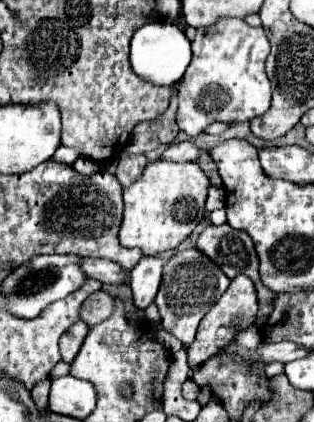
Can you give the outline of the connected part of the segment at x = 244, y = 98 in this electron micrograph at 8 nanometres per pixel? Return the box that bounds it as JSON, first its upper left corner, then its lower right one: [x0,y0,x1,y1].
[177,19,271,137]

